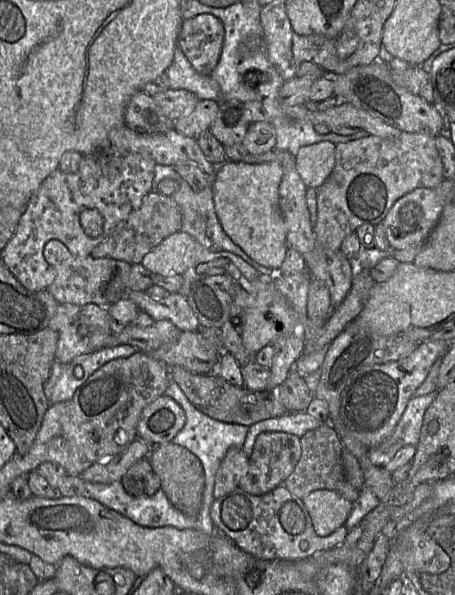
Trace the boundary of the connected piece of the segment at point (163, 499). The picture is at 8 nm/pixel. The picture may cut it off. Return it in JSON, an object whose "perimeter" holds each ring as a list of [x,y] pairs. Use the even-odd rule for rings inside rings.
{"perimeter":[[[117,480],[109,484],[85,482],[85,489],[86,496],[95,499],[104,506],[120,513],[141,526],[171,526],[177,529],[196,529],[204,532],[210,537],[217,531],[209,515],[199,514],[198,516],[189,516],[181,513],[170,503],[161,488],[152,496],[148,496],[145,493],[139,496],[132,496],[126,492],[121,480]]]}

